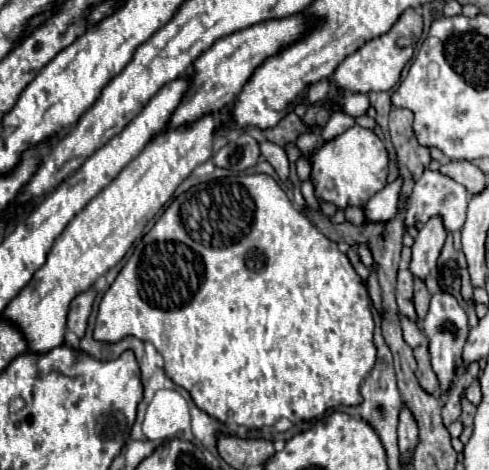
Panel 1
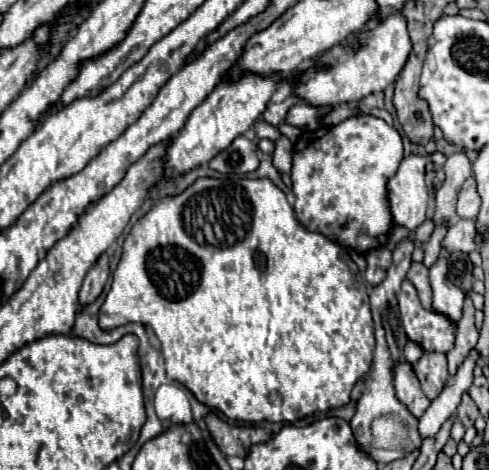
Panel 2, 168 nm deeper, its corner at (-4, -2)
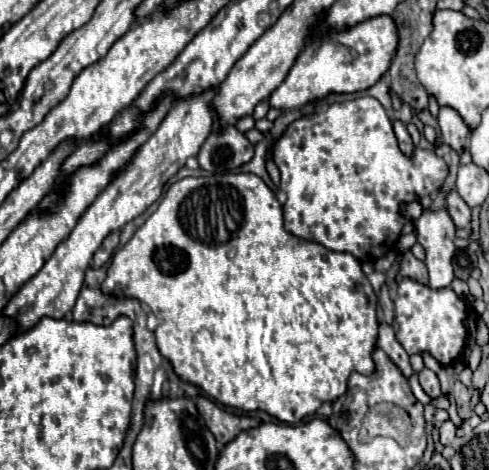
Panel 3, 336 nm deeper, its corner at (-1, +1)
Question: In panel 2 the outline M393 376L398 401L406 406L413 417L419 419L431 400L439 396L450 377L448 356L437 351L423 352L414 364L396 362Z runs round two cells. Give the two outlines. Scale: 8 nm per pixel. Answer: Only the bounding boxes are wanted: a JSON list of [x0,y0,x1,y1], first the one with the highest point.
[[412,351,450,400],[393,361,431,419]]

